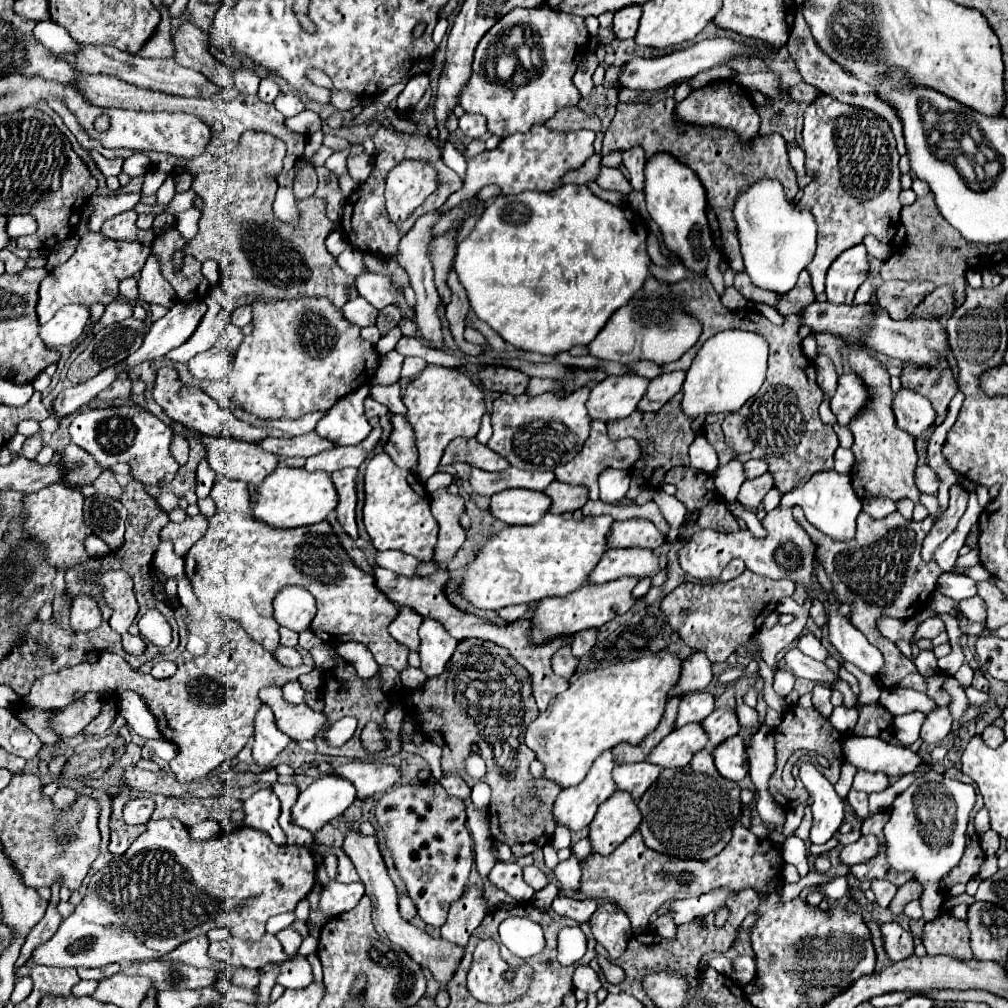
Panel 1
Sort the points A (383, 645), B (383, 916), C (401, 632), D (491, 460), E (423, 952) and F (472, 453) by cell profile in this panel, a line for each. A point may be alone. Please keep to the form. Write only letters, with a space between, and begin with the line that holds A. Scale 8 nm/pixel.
A
B E
C
D F

